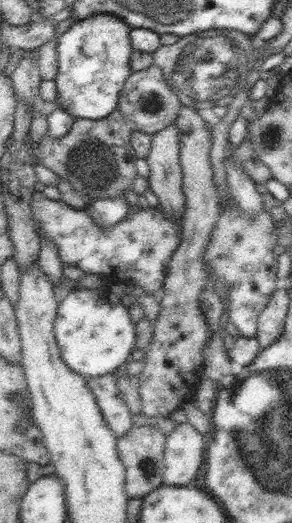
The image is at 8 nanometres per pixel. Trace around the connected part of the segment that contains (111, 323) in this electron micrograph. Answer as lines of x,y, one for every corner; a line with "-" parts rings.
88,288
72,290
57,307
57,316
54,322
54,335
61,351
64,363
76,373
90,377
102,377
105,373
116,371
124,364
128,356
135,350
135,325
131,312
121,302
121,297
110,292
96,292

